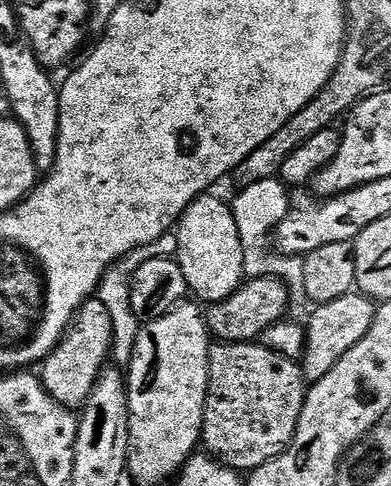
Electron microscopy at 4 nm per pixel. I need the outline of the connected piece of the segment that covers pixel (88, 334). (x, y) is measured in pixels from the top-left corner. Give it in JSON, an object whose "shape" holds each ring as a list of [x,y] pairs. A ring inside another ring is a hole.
{"shape":[[[98,298],[87,300],[77,309],[56,349],[38,368],[40,383],[63,408],[79,409],[88,400],[90,390],[110,360],[112,350],[112,323],[110,313]]]}

